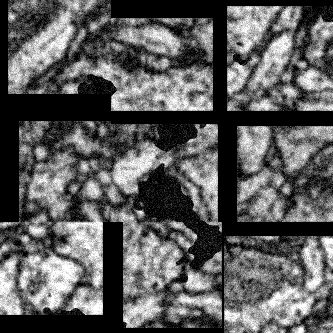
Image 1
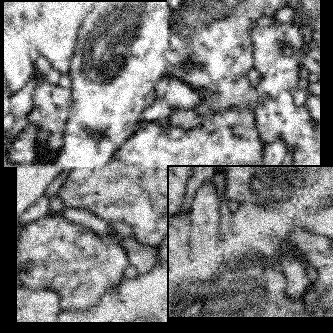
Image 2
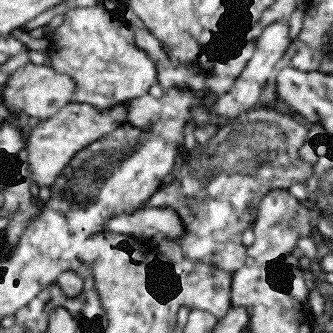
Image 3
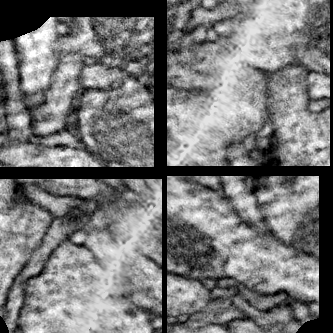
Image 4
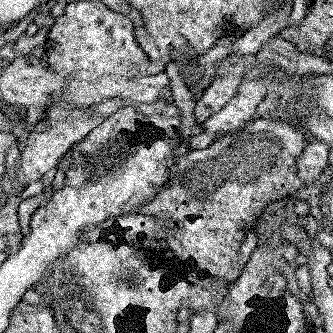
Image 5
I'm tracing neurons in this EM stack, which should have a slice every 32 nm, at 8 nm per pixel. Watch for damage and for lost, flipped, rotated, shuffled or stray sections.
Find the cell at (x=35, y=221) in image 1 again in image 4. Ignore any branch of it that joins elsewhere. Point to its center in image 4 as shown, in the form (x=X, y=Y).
(x=315, y=60)

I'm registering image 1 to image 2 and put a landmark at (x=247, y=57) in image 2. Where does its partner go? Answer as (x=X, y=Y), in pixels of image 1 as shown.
(x=40, y=131)

